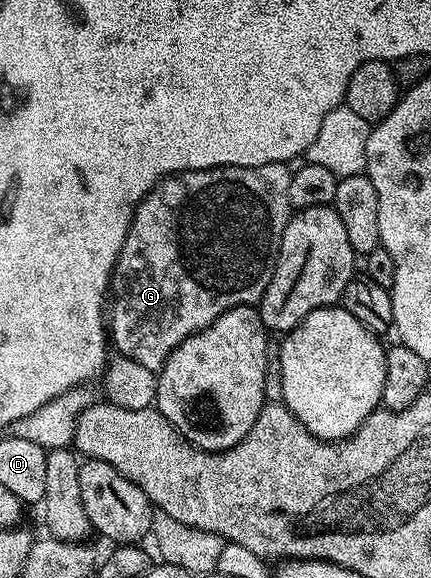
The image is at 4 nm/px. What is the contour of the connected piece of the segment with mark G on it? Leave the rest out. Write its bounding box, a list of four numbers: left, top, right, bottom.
[108,162,292,372]

